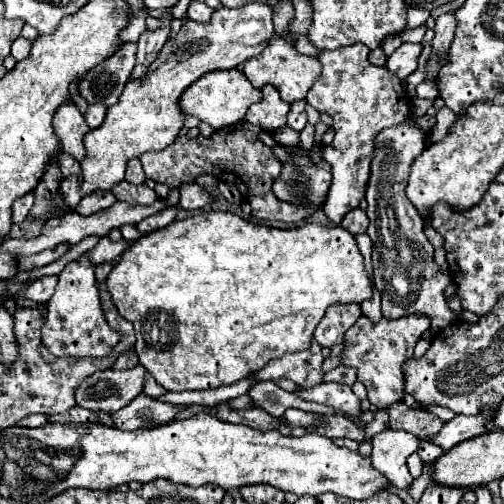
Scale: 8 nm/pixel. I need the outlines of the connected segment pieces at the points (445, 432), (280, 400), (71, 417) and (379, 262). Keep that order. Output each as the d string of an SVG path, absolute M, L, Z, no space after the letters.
M484 406L482 412L478 412L474 416L458 414L456 418L452 418L450 422L446 422L442 426L438 438L434 438L432 442L438 444L442 450L450 450L450 446L456 446L458 442L464 442L464 440L484 434L492 416L494 416L494 410L490 406Z
M258 382L250 388L250 396L252 400L264 408L268 414L272 416L282 416L286 408L294 406L294 408L302 408L306 412L326 412L326 414L338 414L328 406L316 404L316 402L306 402L302 398L296 398L292 392L282 390L276 382Z
M74 406L70 412L64 412L64 414L58 414L58 416L50 416L52 422L66 422L66 424L86 424L86 422L98 422L96 414L86 410L86 408L80 408L80 406Z
M414 98L414 112L404 122L384 128L374 140L374 156L370 166L370 180L366 186L370 218L368 236L372 238L372 260L374 260L374 286L382 294L382 316L400 318L406 314L422 312L432 320L432 330L444 330L456 320L456 314L448 308L444 290L452 284L448 272L442 272L434 262L434 248L424 236L424 222L418 218L418 212L410 202L406 202L406 178L416 156L426 148L426 134L416 124L416 118L422 118L432 106L432 100Z

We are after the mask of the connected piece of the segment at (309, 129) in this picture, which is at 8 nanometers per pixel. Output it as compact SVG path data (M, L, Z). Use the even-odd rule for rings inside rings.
M306 124L306 128L304 128L302 134L300 134L300 146L302 146L306 152L310 152L312 144L314 144L314 126L312 126L312 124Z

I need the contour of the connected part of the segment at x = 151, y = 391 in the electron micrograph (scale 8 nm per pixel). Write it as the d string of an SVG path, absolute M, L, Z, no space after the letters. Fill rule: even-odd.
M148 374L148 376L146 376L146 382L144 382L144 394L152 396L152 398L158 398L158 396L166 394L166 388L160 386L160 384L154 380L152 374Z

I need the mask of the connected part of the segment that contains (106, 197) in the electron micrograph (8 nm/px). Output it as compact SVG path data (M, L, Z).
M94 190L94 192L86 194L80 200L76 212L82 214L82 216L90 216L90 214L94 214L98 210L104 210L106 206L112 206L114 202L116 202L116 198L114 198L112 192L108 192L108 190Z

